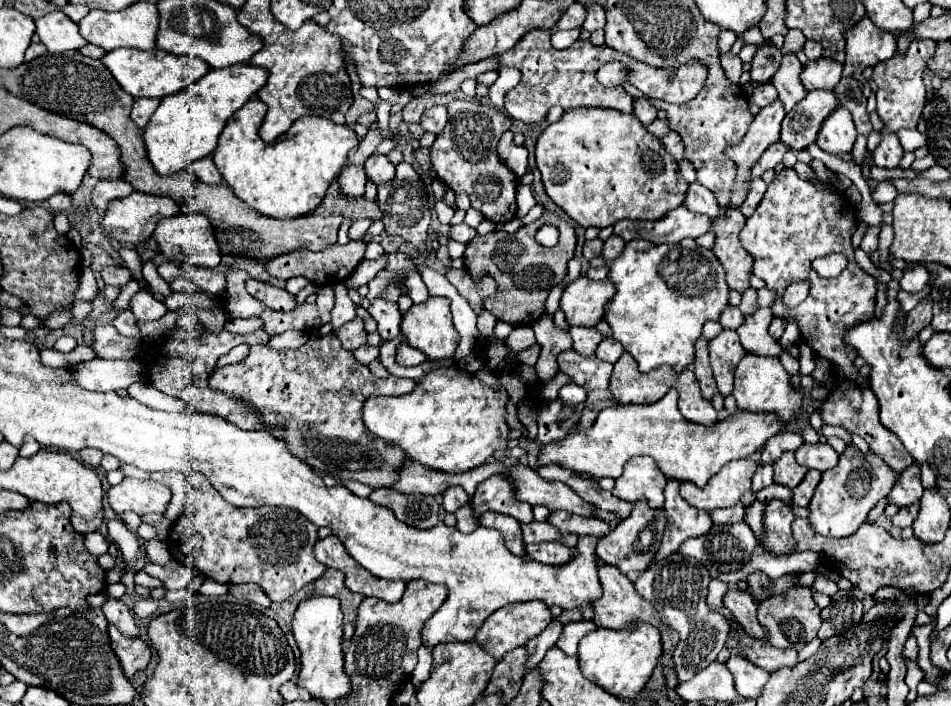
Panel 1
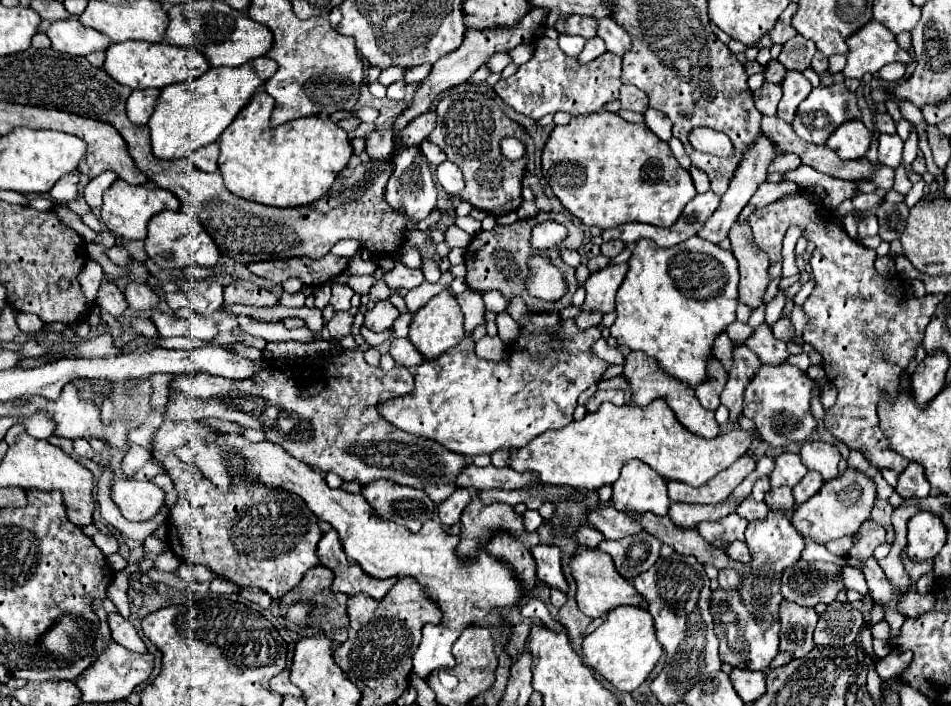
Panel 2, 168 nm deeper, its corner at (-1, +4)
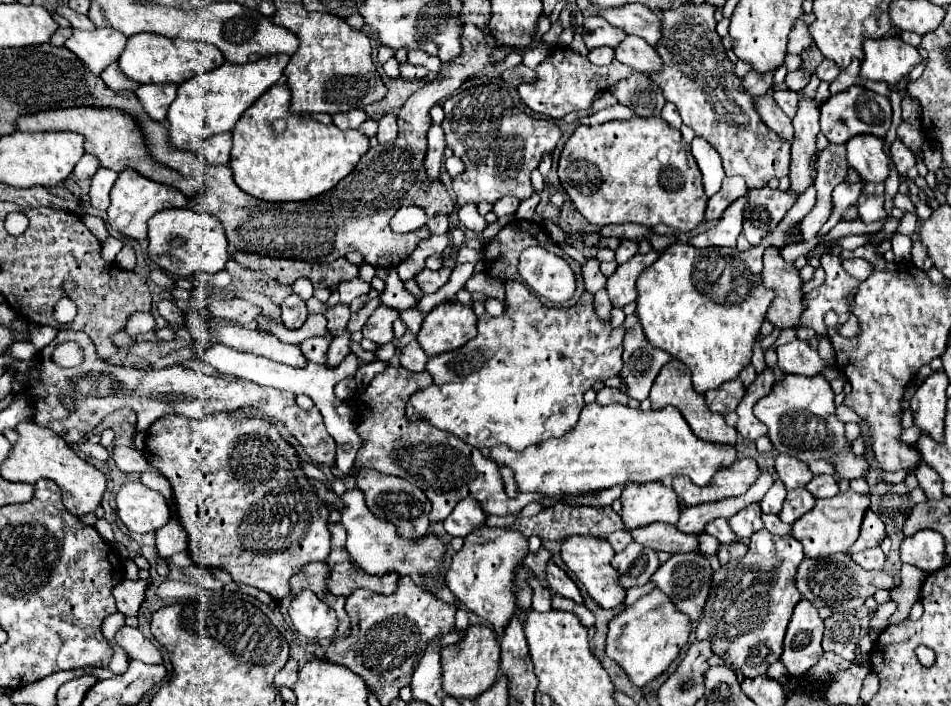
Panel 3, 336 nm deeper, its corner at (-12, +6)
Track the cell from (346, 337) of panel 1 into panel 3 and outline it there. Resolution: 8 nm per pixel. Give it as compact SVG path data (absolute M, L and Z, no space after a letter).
M337 303L335 307L331 307L331 309L325 311L325 317L327 317L327 329L329 329L335 337L339 337L339 335L345 333L345 325L347 325L347 321L349 321L349 317L351 317L349 305Z

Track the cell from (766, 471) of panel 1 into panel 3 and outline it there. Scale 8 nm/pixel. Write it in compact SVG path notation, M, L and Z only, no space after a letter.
M775 481L773 487L767 491L767 495L763 497L763 501L759 503L761 505L761 511L763 513L779 513L781 507L783 507L783 501L785 501L785 495L787 495L787 489L783 485L783 481Z

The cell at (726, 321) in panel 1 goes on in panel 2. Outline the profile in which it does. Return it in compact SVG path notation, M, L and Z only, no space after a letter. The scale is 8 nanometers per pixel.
M734 321L734 323L728 325L726 333L730 335L730 339L732 339L734 343L744 343L744 341L752 335L752 327L746 325L746 323L742 323L742 321Z

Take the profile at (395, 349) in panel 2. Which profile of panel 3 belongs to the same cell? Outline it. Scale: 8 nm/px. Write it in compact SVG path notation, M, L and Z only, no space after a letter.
M411 341L409 345L405 345L401 349L401 357L399 357L399 363L401 367L405 367L407 371L411 373L419 373L419 371L425 371L425 363L427 363L427 355L423 353L423 349L419 347L417 341Z

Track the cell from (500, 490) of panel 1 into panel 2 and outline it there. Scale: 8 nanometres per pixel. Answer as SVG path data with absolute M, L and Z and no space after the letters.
M478 495L472 497L470 505L464 509L462 517L462 531L460 531L460 545L458 551L462 557L472 557L478 545L488 543L494 531L504 529L512 535L524 531L524 517L514 511L508 503L490 503L486 505Z

